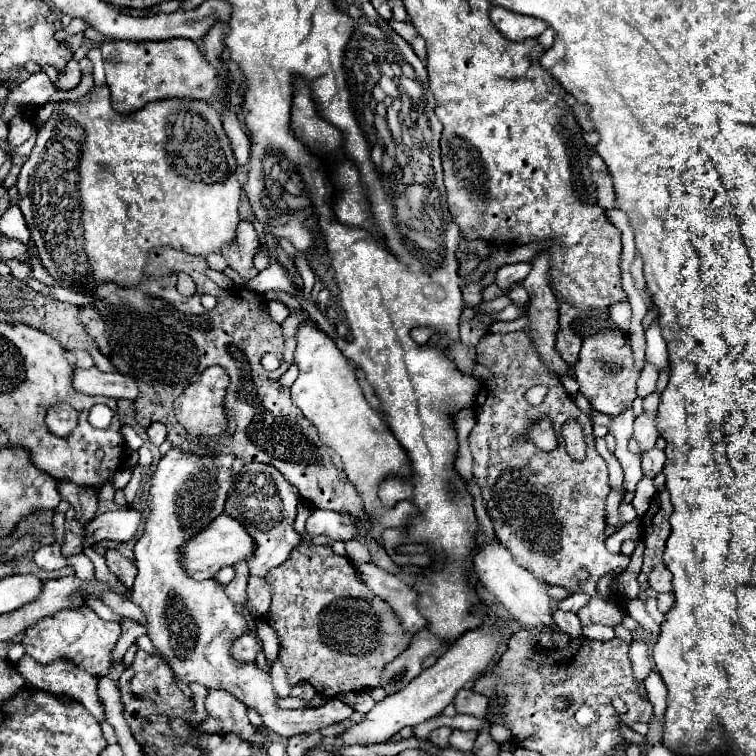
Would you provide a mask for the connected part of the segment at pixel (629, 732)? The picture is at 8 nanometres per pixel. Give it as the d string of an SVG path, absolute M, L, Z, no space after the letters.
M620 724L618 726L618 734L628 742L628 744L644 744L644 736L642 734L638 734L638 732L634 732L632 728L628 728L628 726L624 726L624 724Z

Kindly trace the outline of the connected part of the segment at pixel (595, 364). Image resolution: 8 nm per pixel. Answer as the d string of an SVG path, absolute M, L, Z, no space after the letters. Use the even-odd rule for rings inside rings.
M582 334L582 350L580 358L574 366L574 378L580 384L580 394L586 396L586 400L602 414L618 416L624 410L632 408L632 402L636 398L636 382L640 372L634 366L632 350L630 346L606 346L604 334ZM608 364L620 364L618 372L608 372Z

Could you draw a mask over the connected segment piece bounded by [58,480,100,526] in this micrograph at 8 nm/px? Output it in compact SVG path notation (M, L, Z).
M60 480L58 482L58 492L62 494L64 500L68 500L74 510L76 510L76 518L82 522L82 526L86 526L98 508L98 488L94 486L78 486L70 480Z

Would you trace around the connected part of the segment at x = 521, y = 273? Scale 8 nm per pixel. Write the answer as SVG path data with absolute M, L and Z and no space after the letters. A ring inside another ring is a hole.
M518 262L518 264L510 264L510 266L502 266L496 276L494 276L494 284L502 290L510 288L516 282L522 282L528 274L530 274L532 266L528 262Z

